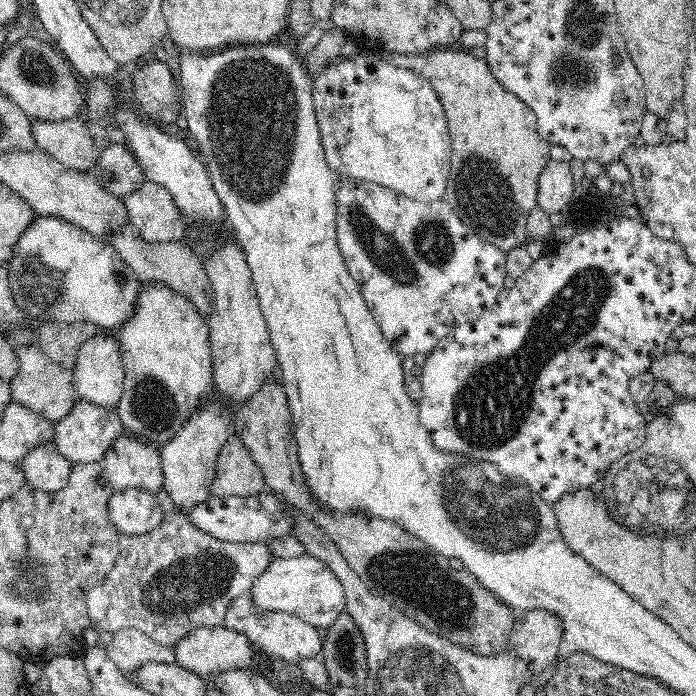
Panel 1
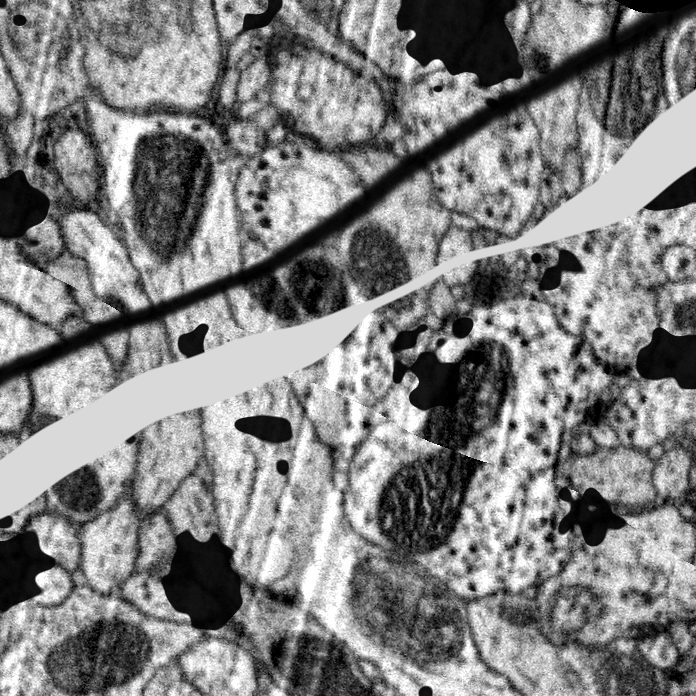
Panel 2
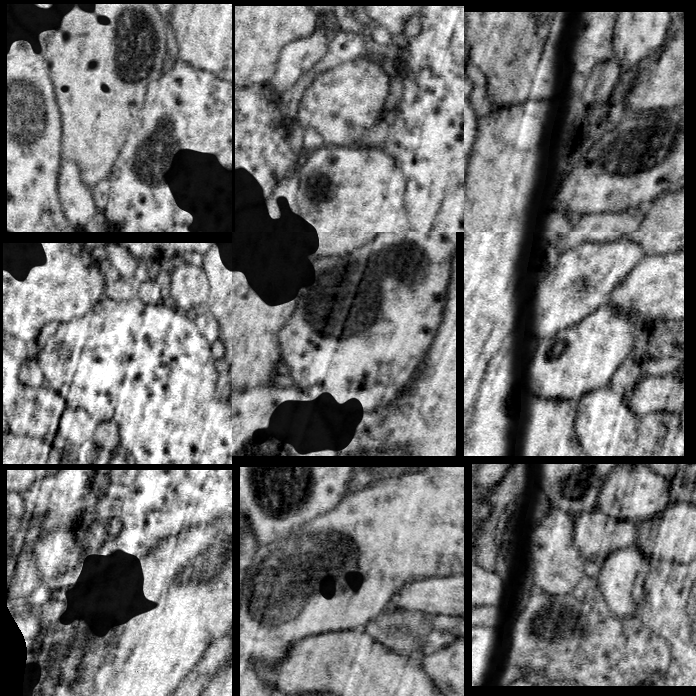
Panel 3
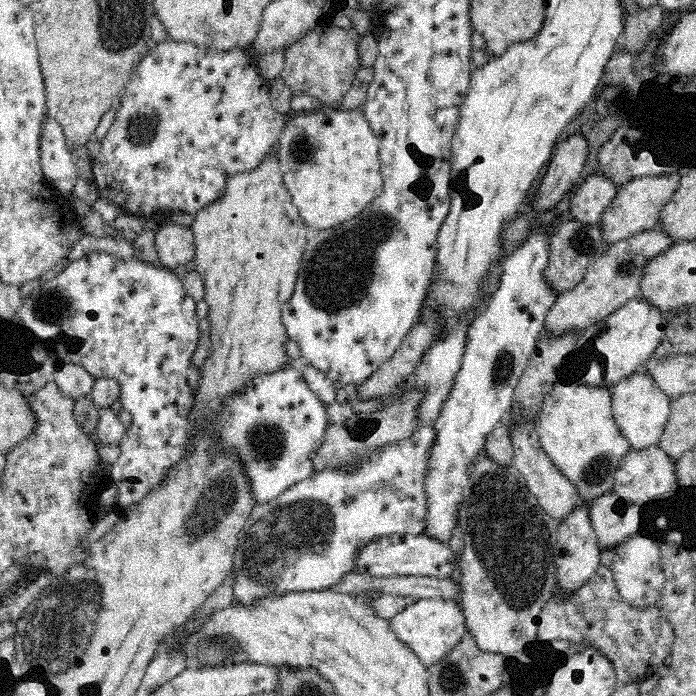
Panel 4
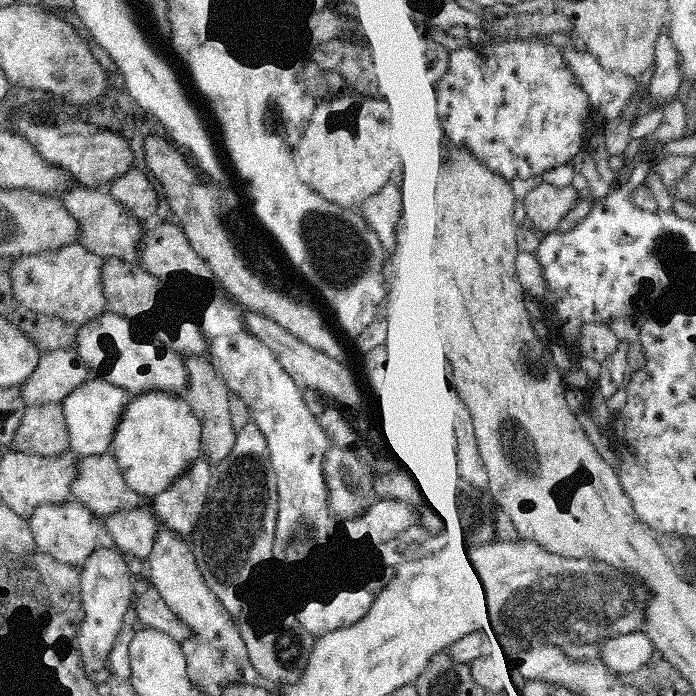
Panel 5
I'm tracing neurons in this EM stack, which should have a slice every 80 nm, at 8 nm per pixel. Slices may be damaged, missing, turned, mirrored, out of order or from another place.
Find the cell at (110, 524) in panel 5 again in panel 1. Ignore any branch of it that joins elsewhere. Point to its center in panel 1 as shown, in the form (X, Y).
(130, 463)

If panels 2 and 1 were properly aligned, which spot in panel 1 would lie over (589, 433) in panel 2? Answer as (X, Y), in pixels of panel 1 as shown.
(689, 331)

